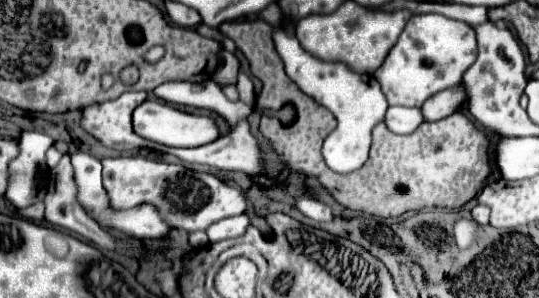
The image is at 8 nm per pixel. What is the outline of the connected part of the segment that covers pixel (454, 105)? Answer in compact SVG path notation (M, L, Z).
M460 84L460 88L448 88L446 92L440 92L438 96L426 100L426 104L422 104L422 112L428 122L442 120L444 116L456 112L464 100L466 100L466 92L462 92L462 84Z

